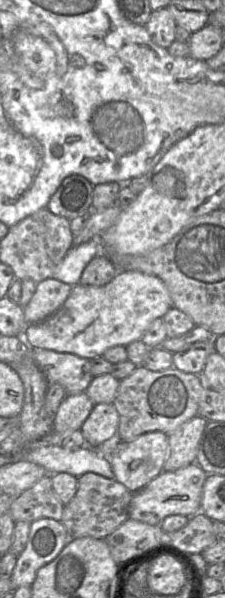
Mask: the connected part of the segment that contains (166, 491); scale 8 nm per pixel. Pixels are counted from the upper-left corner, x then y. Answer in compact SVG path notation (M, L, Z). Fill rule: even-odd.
M195 462L175 471L162 471L144 488L133 493L128 516L149 525L159 525L171 515L192 517L201 511L202 489L207 473Z

